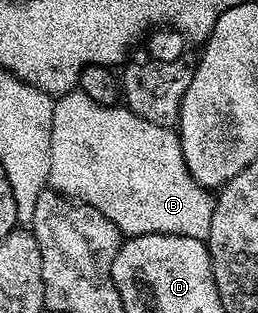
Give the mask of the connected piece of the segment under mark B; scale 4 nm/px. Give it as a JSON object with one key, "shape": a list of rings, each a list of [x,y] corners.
{"shape":[[[73,89],[68,94],[59,96],[54,102],[54,125],[50,133],[48,185],[51,190],[59,191],[61,195],[67,195],[69,199],[89,203],[91,207],[98,209],[98,213],[102,213],[110,221],[114,221],[114,225],[120,230],[121,236],[124,237],[162,233],[163,235],[181,235],[182,237],[207,240],[210,233],[210,217],[214,217],[214,205],[216,204],[213,192],[207,187],[198,185],[198,181],[194,181],[194,177],[186,169],[182,157],[180,137],[173,128],[154,125],[154,121],[146,121],[142,117],[138,117],[124,105],[114,107],[98,105],[98,101],[90,101],[90,97],[86,97],[78,89]]]}

